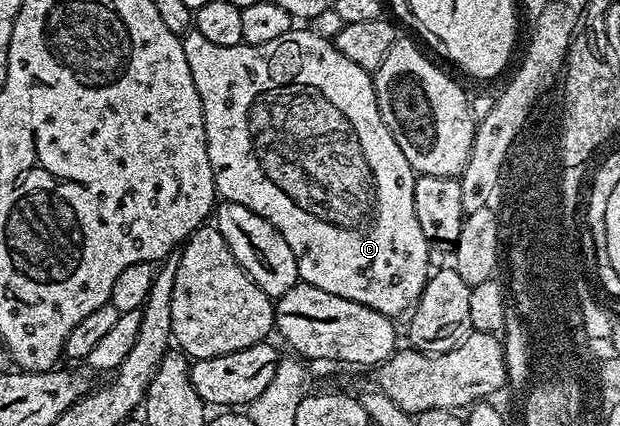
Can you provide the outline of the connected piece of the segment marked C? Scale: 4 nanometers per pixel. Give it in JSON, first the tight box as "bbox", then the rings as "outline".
{"bbox":[182,29,430,317],"outline":[[[193,29],[183,36],[182,42],[186,61],[190,65],[190,77],[194,77],[194,85],[202,101],[210,169],[214,173],[217,196],[230,203],[246,205],[246,209],[254,209],[254,213],[273,223],[282,233],[282,237],[286,237],[286,245],[290,245],[298,261],[298,273],[303,282],[318,289],[326,289],[326,293],[358,301],[389,317],[397,317],[396,315],[402,314],[403,311],[404,314],[411,312],[420,299],[422,289],[428,283],[430,240],[422,231],[422,225],[418,223],[418,213],[415,212],[414,185],[418,178],[417,172],[412,170],[410,161],[406,161],[402,149],[398,149],[398,141],[394,141],[386,121],[382,121],[382,113],[376,100],[376,84],[369,71],[343,55],[329,36],[327,39],[316,31],[293,29],[282,33],[282,37],[274,41],[266,41],[266,45],[251,47],[249,43],[243,42],[231,47],[214,45],[214,41],[209,41],[202,37],[202,33]]]}

